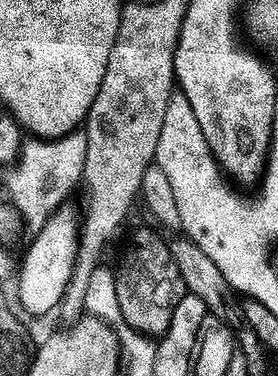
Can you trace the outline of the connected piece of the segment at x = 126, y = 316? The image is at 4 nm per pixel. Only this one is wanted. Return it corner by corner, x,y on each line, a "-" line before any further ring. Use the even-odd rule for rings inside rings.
148,227
138,228
130,237
134,245
126,252
115,270
115,287
120,311
125,323
141,333
151,337
159,337
169,327
174,309
178,302
187,295
182,273
174,261
169,242
162,239
154,230
-
154,277
166,277
170,283
170,299
166,303
154,301

